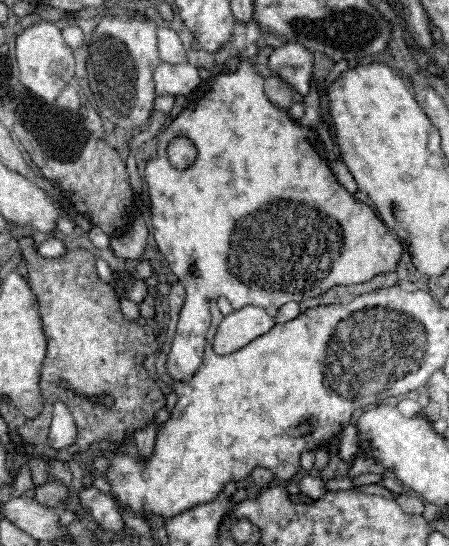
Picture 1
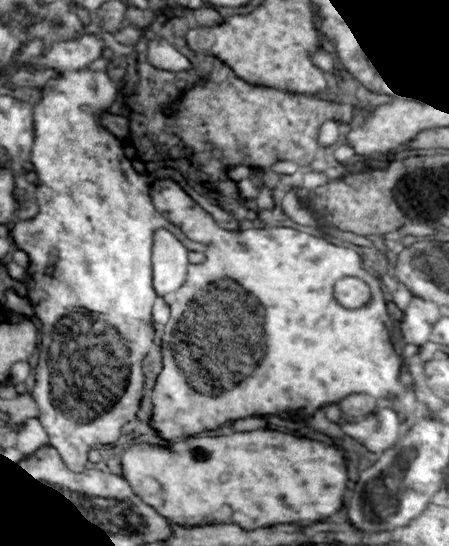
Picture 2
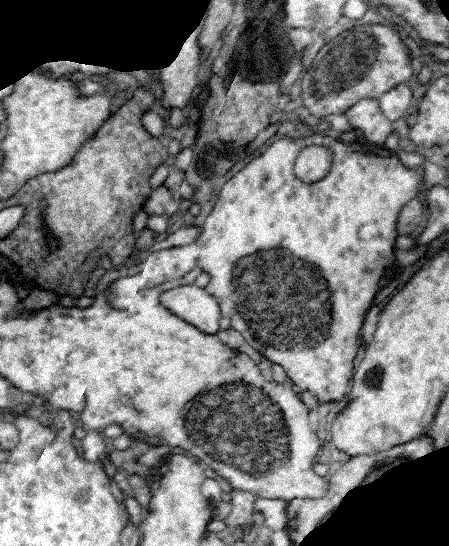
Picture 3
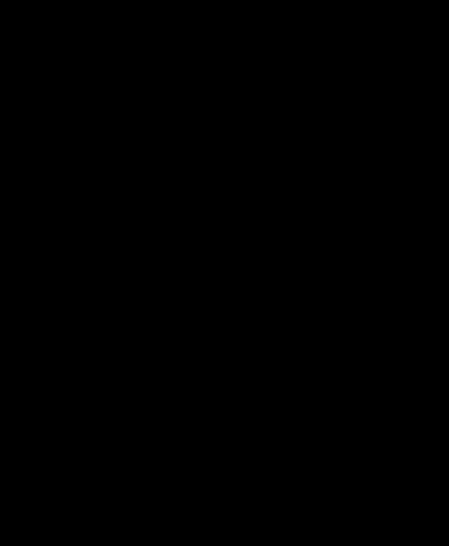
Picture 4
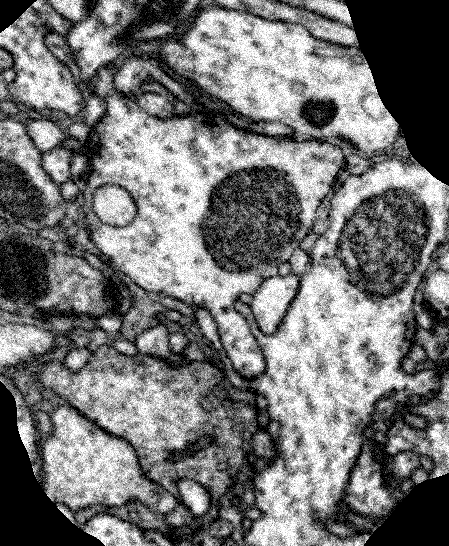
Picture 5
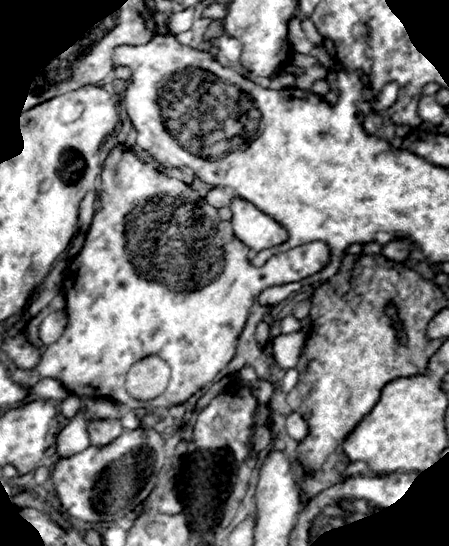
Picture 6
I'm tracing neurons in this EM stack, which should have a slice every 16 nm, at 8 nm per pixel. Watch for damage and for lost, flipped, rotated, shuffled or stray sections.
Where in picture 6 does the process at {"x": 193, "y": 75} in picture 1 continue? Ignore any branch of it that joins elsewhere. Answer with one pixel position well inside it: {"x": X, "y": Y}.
{"x": 100, "y": 431}

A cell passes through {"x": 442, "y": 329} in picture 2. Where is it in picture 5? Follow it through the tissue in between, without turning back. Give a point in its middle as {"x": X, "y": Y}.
{"x": 46, "y": 135}

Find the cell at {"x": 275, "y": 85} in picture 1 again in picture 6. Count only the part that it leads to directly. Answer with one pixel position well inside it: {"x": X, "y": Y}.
{"x": 52, "y": 326}

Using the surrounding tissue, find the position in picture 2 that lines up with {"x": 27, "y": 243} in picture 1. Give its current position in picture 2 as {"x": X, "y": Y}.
{"x": 344, "y": 113}

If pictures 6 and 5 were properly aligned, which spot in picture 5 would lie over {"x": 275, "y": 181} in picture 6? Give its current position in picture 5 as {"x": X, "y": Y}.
{"x": 321, "y": 315}

